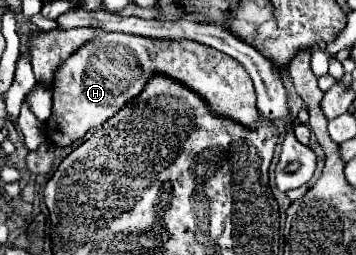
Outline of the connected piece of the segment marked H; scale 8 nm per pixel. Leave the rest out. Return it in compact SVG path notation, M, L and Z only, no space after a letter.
M102 33L80 45L58 65L52 83L54 115L44 123L46 137L58 147L72 145L90 129L114 117L130 99L138 97L144 83L158 73L178 79L178 83L190 87L190 91L198 91L198 97L206 99L214 115L234 119L248 129L256 127L260 111L256 107L252 79L230 55L192 39L150 39L128 33Z

